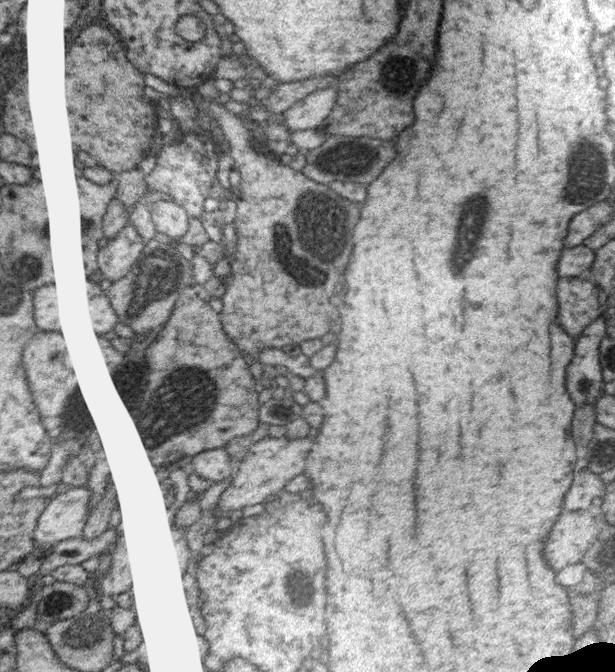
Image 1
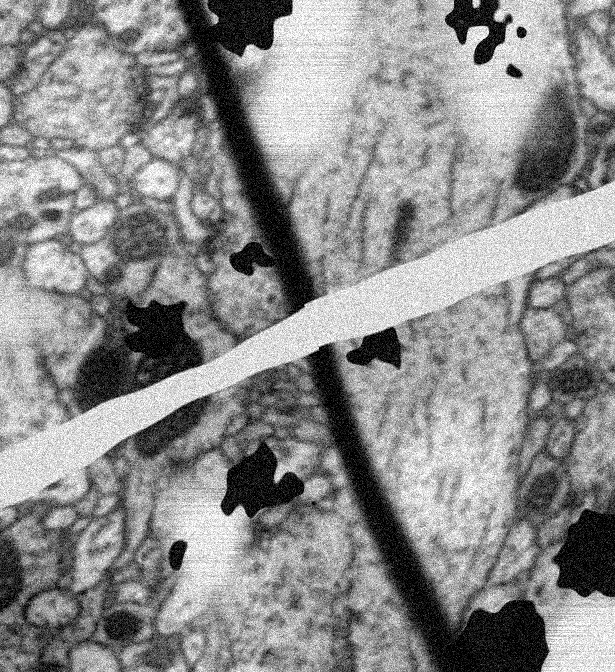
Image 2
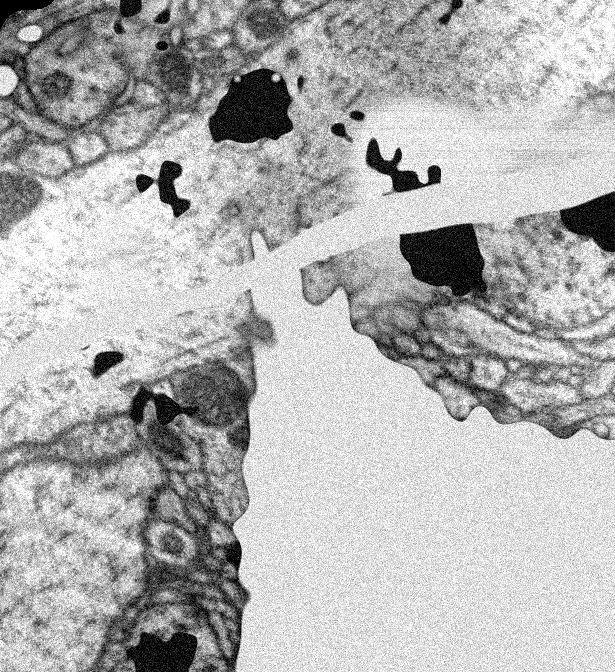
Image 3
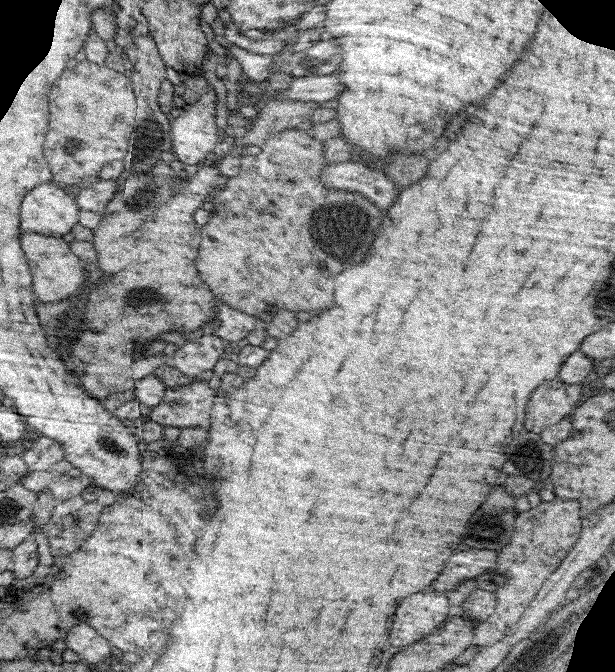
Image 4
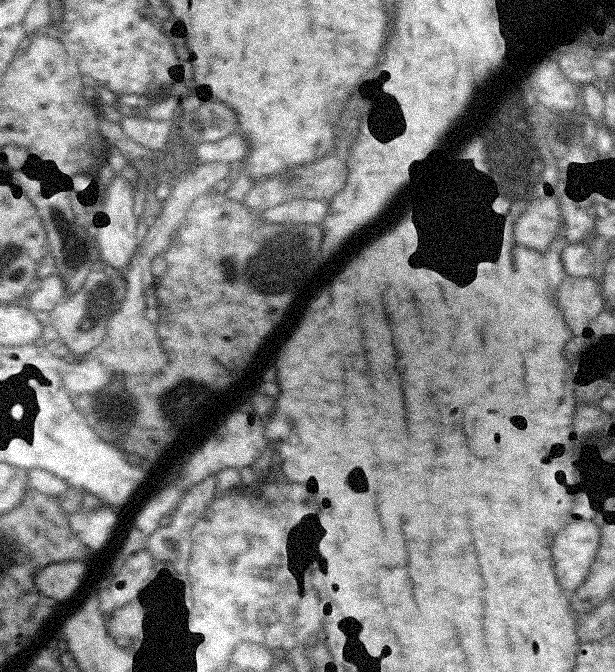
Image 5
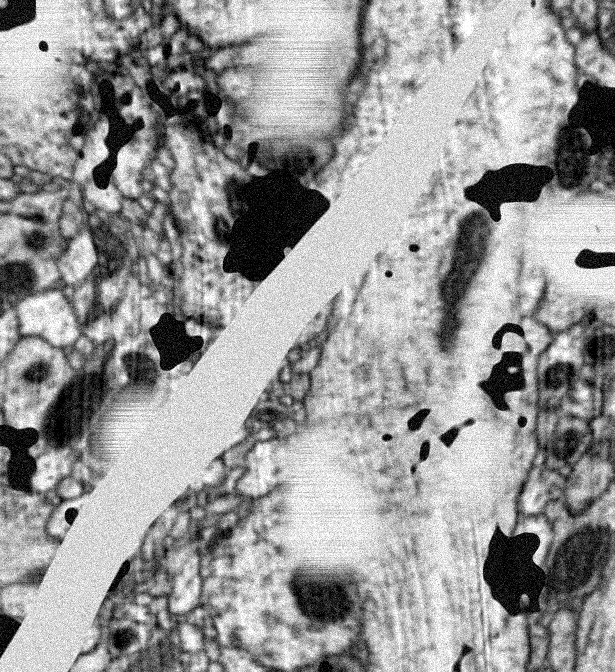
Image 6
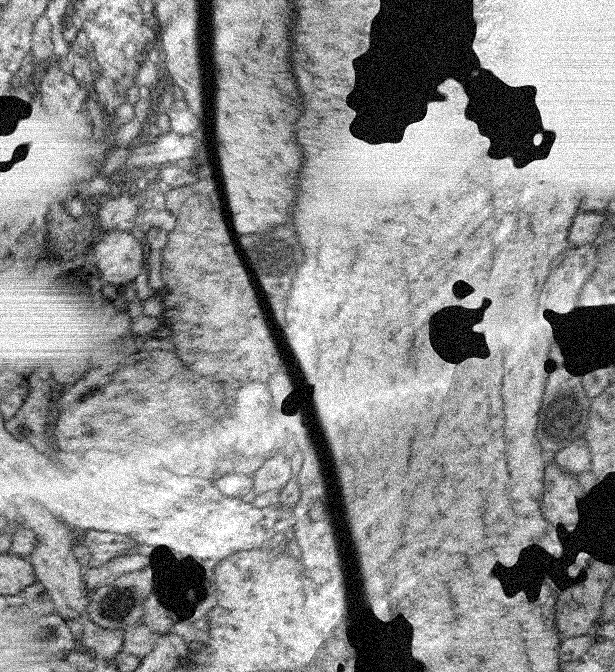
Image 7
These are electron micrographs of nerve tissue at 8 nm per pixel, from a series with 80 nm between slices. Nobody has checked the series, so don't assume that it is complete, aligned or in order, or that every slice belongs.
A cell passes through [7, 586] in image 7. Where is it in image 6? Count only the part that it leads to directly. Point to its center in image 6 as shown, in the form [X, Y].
[26, 600]

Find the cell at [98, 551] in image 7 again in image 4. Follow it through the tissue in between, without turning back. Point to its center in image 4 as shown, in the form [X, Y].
[42, 454]

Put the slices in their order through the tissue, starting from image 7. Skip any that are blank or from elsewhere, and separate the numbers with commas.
7, 4, 5, 3, 2, 1, 6

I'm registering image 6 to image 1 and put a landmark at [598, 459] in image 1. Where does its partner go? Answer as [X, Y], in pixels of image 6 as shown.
[560, 447]

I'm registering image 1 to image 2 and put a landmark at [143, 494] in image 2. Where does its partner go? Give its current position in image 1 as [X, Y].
[101, 484]

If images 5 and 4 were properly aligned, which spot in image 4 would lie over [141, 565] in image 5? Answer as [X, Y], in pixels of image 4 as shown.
[40, 520]

